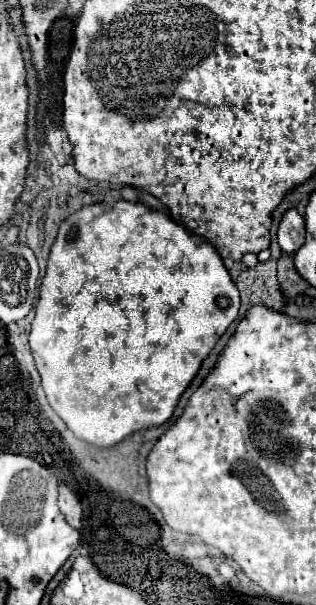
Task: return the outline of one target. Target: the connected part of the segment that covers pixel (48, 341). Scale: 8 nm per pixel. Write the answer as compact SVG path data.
M124 199L117 201L113 206L98 203L73 212L59 226L59 234L51 246L47 272L41 282L39 302L35 308L35 318L31 322L31 334L29 334L29 346L35 358L37 370L41 374L43 388L51 408L65 420L65 424L77 438L101 448L109 448L121 442L125 436L129 436L135 430L143 430L143 428L151 428L167 422L179 402L179 396L195 378L201 362L213 350L213 346L223 336L227 326L237 318L239 302L241 302L239 290L231 282L231 276L223 266L221 256L213 250L213 246L201 236L195 236L187 232L183 226L175 224L169 216L151 210L145 204L133 204Z

